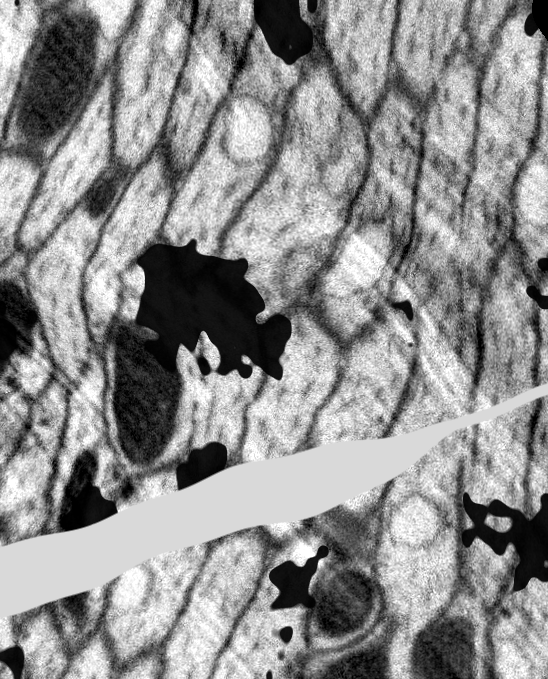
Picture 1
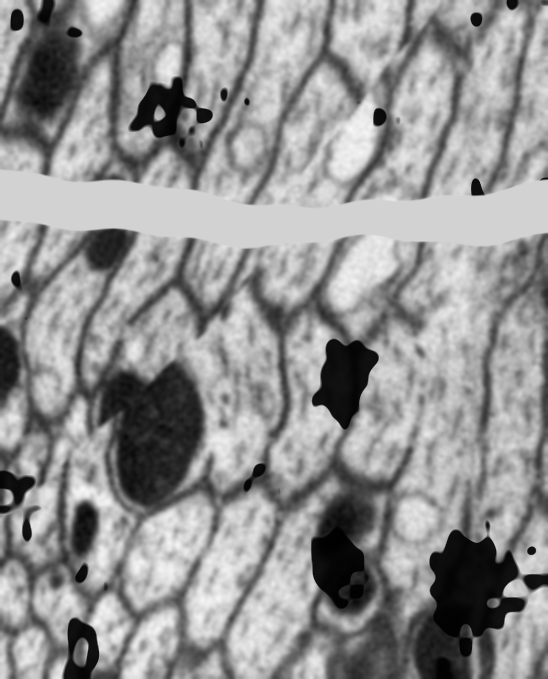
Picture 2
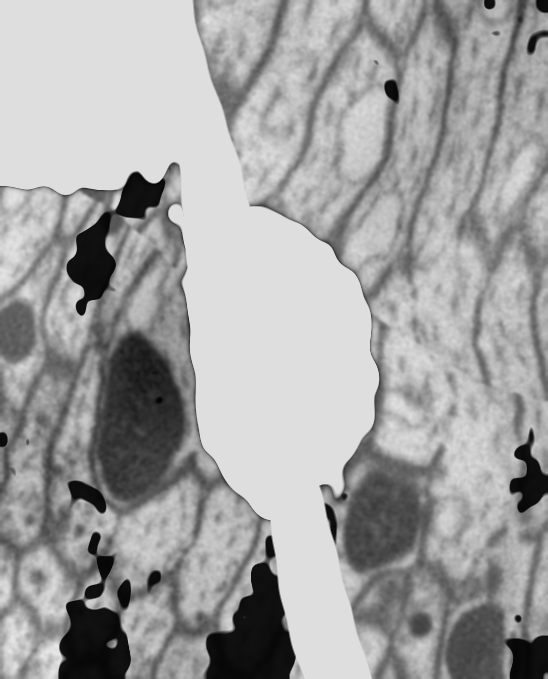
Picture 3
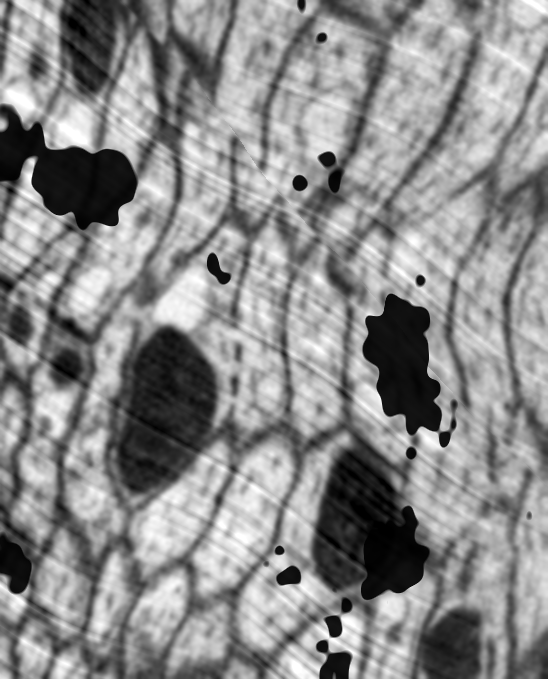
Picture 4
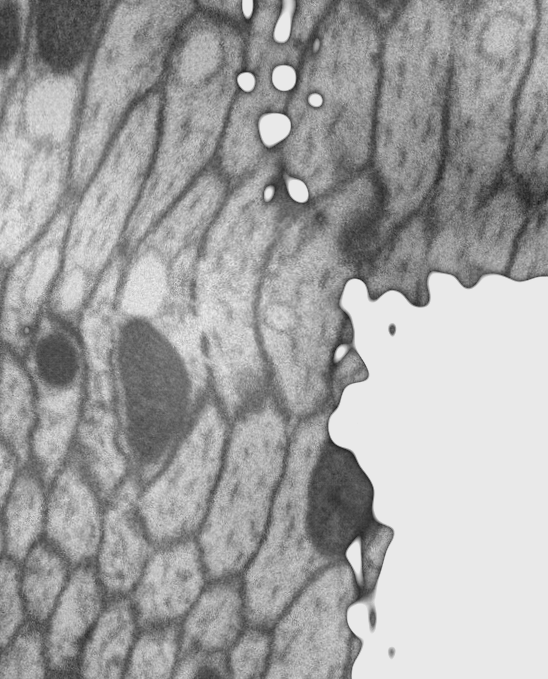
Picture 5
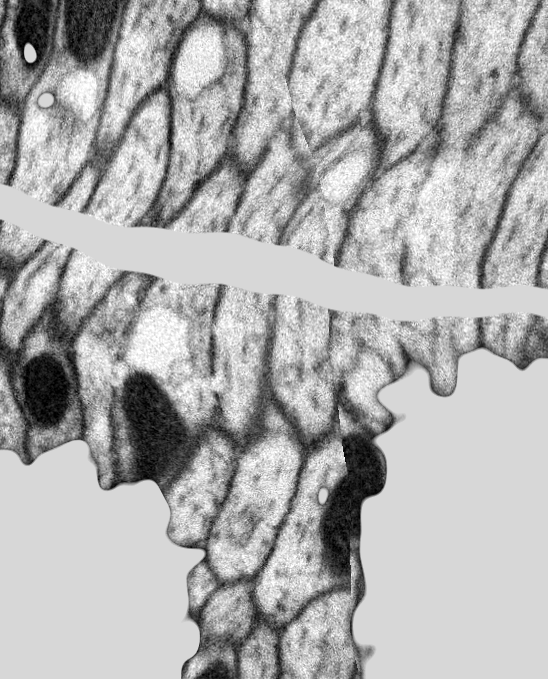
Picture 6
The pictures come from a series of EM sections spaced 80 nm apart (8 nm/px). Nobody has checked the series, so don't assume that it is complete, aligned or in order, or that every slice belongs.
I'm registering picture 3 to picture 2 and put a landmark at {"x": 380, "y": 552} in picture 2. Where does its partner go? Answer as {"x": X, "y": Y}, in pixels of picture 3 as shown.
{"x": 414, "y": 556}

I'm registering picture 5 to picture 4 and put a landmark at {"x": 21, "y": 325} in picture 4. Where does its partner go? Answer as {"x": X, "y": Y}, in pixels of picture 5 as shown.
{"x": 13, "y": 332}

